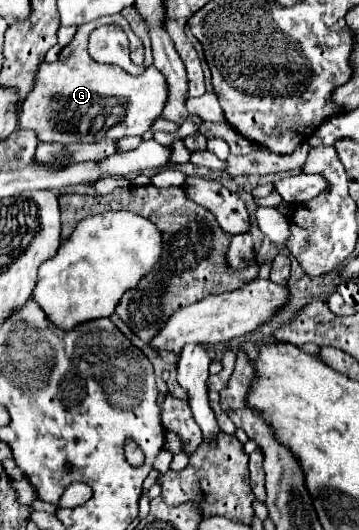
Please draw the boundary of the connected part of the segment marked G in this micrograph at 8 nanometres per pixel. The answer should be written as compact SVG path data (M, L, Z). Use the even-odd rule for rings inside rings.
M103 19L81 25L73 41L61 49L59 59L41 63L35 75L35 85L25 97L19 113L19 127L37 133L45 143L91 143L97 139L121 139L127 135L143 135L151 131L153 123L161 117L169 87L165 77L147 67L141 75L129 75L119 65L97 63L87 53L89 33L103 25ZM59 93L59 103L51 103L51 95ZM121 111L125 117L107 117L107 113Z

